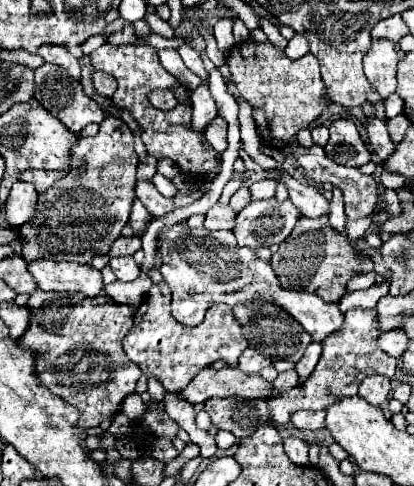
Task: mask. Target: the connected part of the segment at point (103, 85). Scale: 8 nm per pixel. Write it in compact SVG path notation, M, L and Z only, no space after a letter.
M96 70L94 76L92 76L92 82L94 82L94 88L98 90L98 94L102 94L102 96L106 96L106 98L112 98L112 94L116 92L116 82L114 82L114 78L112 78L110 74L106 74L106 72Z

